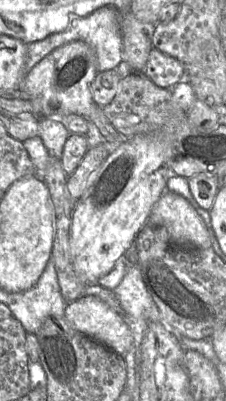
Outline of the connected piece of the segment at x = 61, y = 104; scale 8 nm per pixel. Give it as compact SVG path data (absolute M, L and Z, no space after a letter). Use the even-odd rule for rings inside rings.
M72 41L53 50L27 72L23 80L23 90L32 102L33 115L38 118L69 114L89 118L103 136L103 144L112 153L120 146L124 138L106 118L102 107L98 106L92 98L90 85L97 73L94 49L84 41Z

